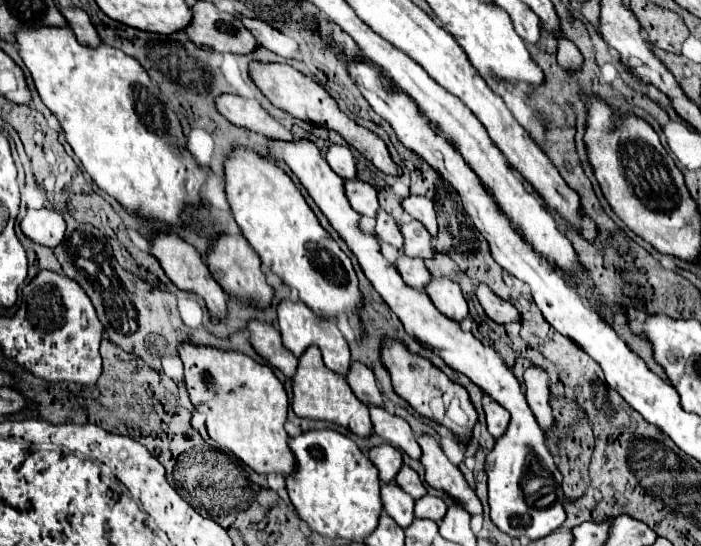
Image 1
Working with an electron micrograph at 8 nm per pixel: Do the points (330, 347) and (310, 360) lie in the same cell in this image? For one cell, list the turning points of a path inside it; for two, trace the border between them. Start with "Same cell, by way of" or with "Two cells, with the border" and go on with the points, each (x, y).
Two cells, with the border (298, 358), (310, 346), (317, 346), (320, 349), (324, 364), (330, 370), (336, 372), (336, 374), (346, 377)

